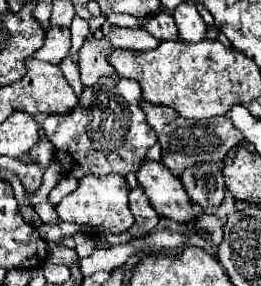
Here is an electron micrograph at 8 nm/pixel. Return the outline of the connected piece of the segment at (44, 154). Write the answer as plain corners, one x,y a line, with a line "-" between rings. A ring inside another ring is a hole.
49,140
39,142
37,148
31,150
31,156
33,156
33,160
35,160
37,164
41,164
43,168
47,168
49,162
51,162
51,158
53,158
53,144
51,144

